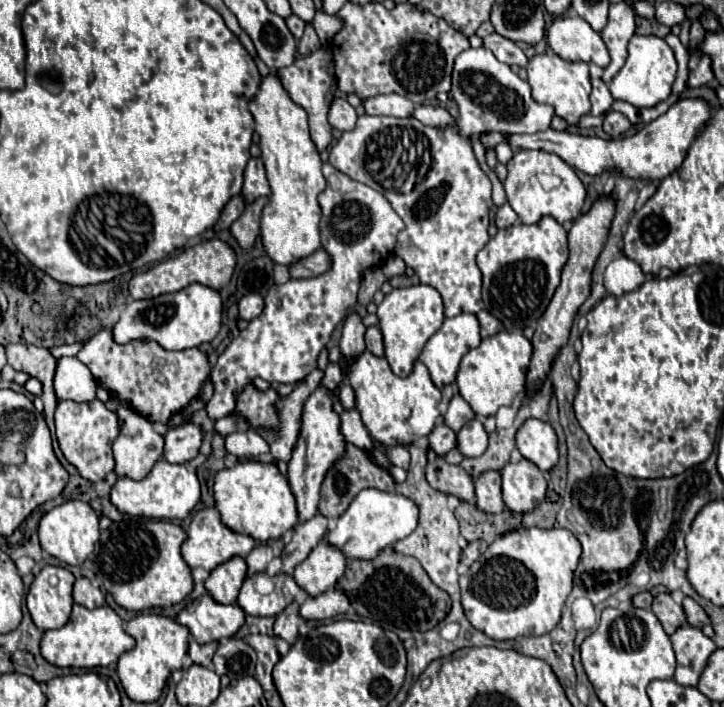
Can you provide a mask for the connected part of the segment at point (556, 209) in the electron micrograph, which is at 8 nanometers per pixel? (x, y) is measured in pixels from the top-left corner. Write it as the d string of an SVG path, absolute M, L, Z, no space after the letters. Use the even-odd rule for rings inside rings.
M517 151L513 159L507 163L507 181L505 181L505 193L507 201L513 207L513 211L519 215L519 219L527 225L537 223L541 217L549 215L557 219L559 223L575 221L581 215L583 203L585 203L585 187L575 175L575 171L557 155L547 151ZM553 179L559 179L557 185Z

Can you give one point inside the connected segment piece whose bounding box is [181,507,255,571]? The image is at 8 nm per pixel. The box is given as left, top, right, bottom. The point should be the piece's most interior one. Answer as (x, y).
(209, 543)

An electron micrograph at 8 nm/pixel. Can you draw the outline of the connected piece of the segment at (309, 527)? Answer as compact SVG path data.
M315 515L313 519L299 523L293 529L291 541L283 549L283 573L293 575L293 569L311 553L311 549L325 537L327 519L323 515Z

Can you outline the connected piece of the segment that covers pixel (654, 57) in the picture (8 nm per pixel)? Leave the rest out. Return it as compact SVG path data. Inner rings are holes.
M633 35L629 41L629 57L621 67L621 71L613 77L609 89L611 95L619 101L627 101L635 107L655 107L657 103L669 97L675 75L677 75L677 61L671 47L663 39L653 35L649 37Z

